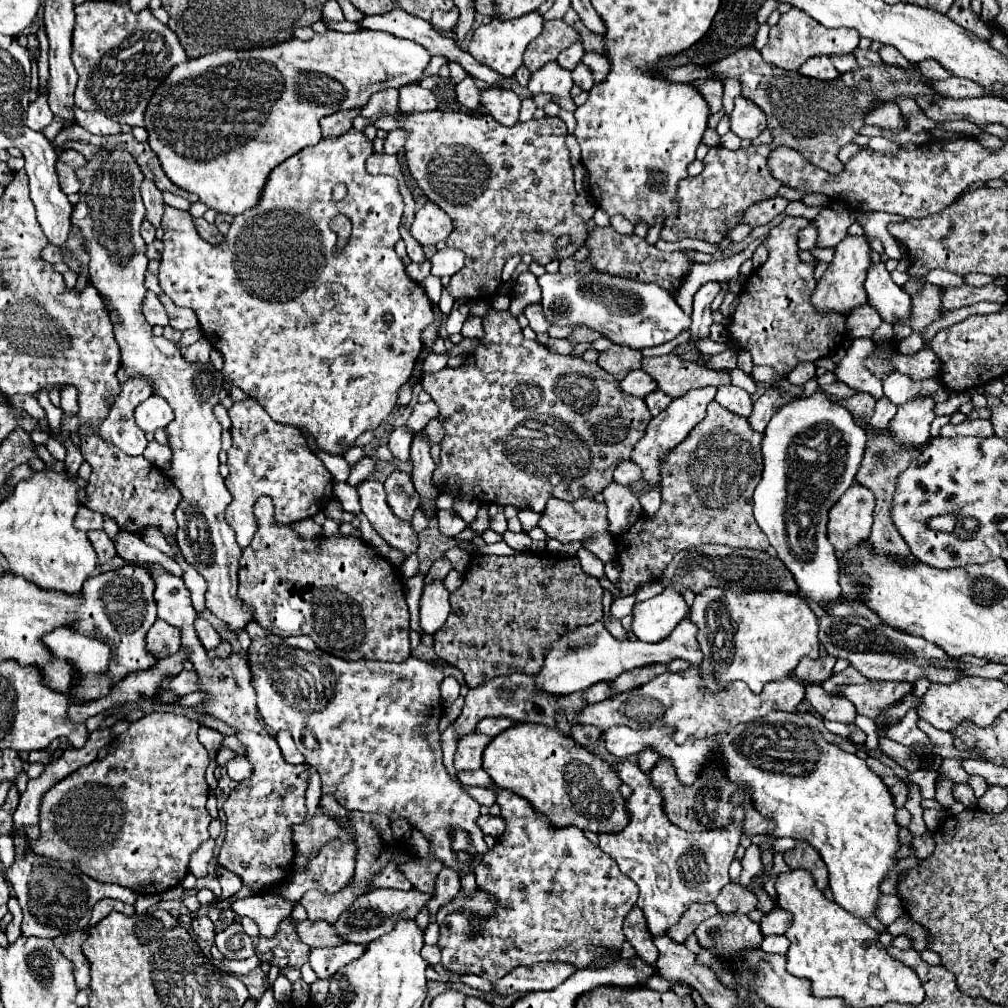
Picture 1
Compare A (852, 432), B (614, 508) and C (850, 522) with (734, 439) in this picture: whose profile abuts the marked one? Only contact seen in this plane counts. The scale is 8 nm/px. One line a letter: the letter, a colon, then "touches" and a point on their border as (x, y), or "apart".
A: touches (754, 491)
B: touches (629, 526)
C: apart

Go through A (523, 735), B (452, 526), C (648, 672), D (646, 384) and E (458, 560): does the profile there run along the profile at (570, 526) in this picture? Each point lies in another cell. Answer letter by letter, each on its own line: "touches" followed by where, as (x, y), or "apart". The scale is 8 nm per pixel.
A: apart
B: apart
C: apart
D: apart
E: apart

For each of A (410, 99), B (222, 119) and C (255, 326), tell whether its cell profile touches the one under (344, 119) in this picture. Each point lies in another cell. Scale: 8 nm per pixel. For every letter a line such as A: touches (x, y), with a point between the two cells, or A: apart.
A: apart
B: touches (331, 114)
C: touches (339, 134)

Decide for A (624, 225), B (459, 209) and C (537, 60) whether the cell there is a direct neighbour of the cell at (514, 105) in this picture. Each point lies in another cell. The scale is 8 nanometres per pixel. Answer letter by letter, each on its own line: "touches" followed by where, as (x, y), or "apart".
A: apart
B: touches (500, 122)
C: apart

